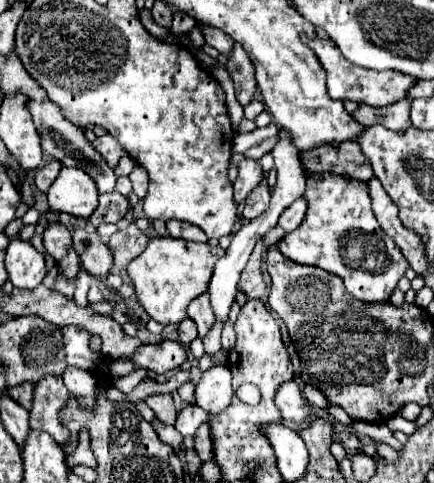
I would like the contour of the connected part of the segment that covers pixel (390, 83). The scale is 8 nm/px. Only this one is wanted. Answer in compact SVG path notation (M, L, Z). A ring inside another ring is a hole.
M314 38L314 40L308 40L308 46L314 50L314 54L318 56L320 64L328 74L328 94L332 98L352 100L356 104L368 104L368 106L388 106L396 100L402 100L404 92L414 84L414 78L404 76L402 72L392 72L392 70L372 72L354 64L348 64L348 60L344 60L344 56L336 48L336 44L332 44L332 40Z

